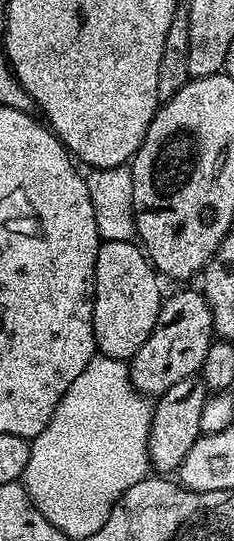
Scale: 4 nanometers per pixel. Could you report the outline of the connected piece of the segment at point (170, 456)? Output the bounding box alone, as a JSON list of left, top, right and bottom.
[149,376,207,476]

